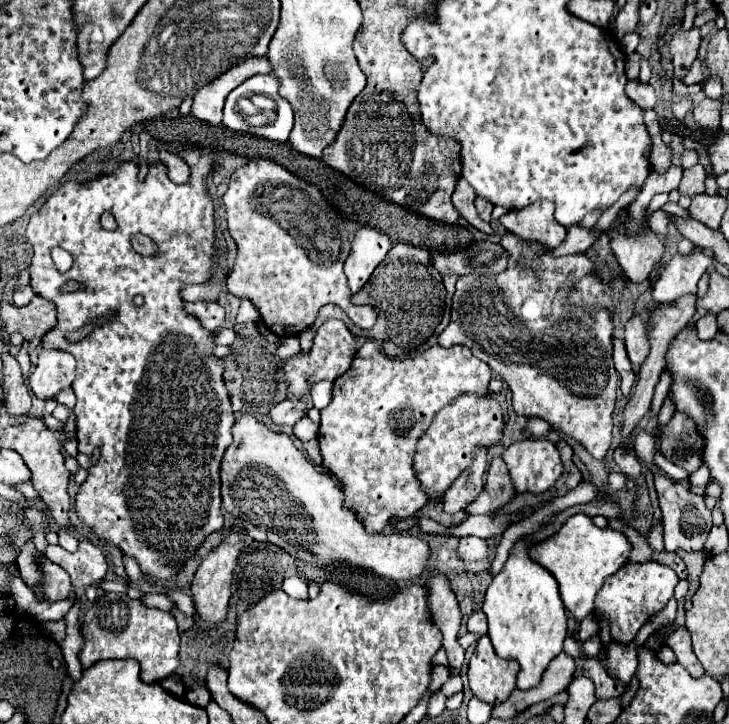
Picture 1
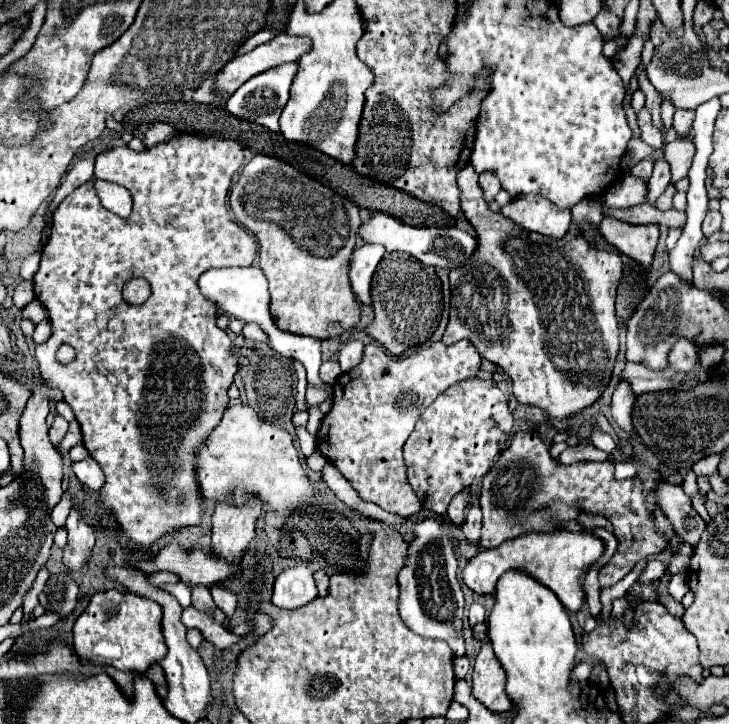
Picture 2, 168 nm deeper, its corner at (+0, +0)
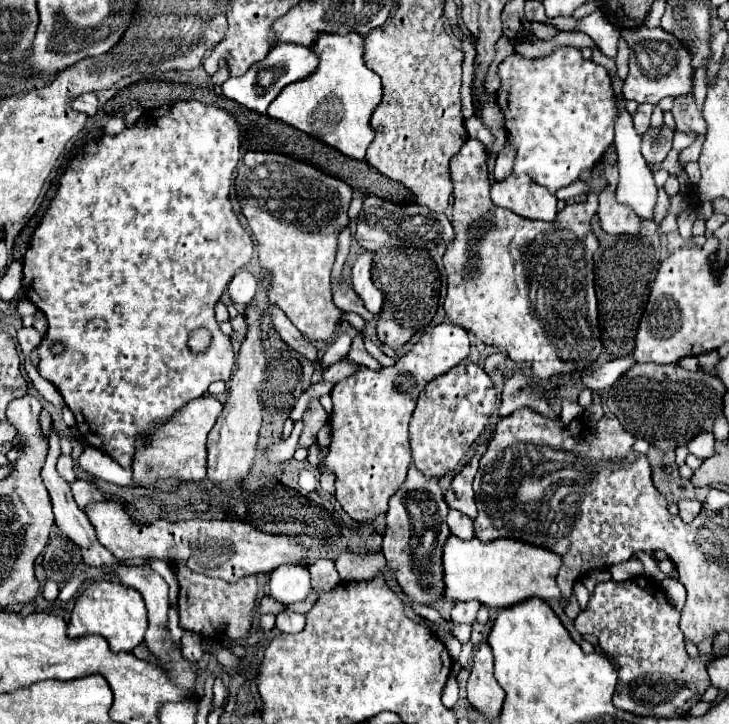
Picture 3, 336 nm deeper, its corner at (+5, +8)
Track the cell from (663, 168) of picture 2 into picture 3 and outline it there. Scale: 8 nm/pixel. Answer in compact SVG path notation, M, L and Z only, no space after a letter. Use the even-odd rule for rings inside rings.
M666 126L660 130L648 130L642 136L642 156L648 164L660 164L668 152L672 150L672 136L674 132Z

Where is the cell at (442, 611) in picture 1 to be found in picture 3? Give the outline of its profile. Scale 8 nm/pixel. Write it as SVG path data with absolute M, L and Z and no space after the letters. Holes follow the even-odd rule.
M414 466L408 470L406 484L390 498L384 530L384 558L406 596L444 596L442 550L450 536L446 524L448 504L442 500L442 490L436 480L426 480Z

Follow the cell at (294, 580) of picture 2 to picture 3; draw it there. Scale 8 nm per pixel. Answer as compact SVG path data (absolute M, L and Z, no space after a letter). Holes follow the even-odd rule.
M282 564L270 574L270 596L280 604L306 600L314 590L306 564Z

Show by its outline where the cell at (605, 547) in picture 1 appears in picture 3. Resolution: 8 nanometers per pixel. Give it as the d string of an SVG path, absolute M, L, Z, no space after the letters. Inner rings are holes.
M450 536L450 540L446 540L442 562L446 568L446 598L456 602L478 600L484 606L506 608L532 596L542 600L560 598L556 576L562 566L562 556L542 546L512 538L480 542L478 538L458 540L456 536Z

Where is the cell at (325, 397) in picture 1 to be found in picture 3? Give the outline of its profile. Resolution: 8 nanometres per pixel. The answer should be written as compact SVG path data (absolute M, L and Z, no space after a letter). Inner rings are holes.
M240 270L232 282L228 284L228 296L230 296L230 302L238 308L246 308L254 302L254 296L256 296L256 278L248 272L248 270Z

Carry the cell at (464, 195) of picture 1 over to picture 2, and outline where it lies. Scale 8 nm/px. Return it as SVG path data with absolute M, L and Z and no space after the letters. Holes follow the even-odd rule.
M471 164L463 166L457 176L461 188L461 210L475 228L479 248L471 256L471 264L453 268L451 280L451 314L443 334L445 344L461 338L473 342L483 358L501 366L513 380L513 394L521 404L531 404L553 418L569 418L571 414L591 406L609 384L611 370L619 350L619 326L615 316L615 288L621 282L621 258L617 252L595 250L583 236L575 236L571 228L559 240L537 232L523 230L513 220L489 210L479 176Z

